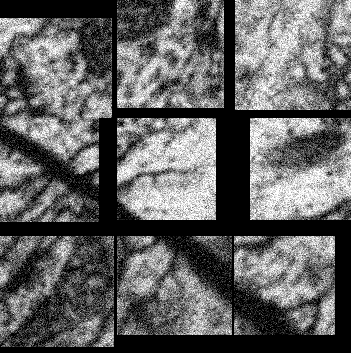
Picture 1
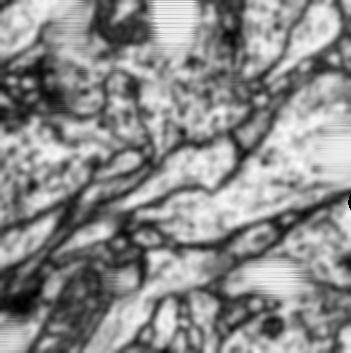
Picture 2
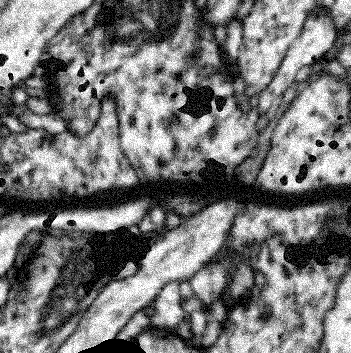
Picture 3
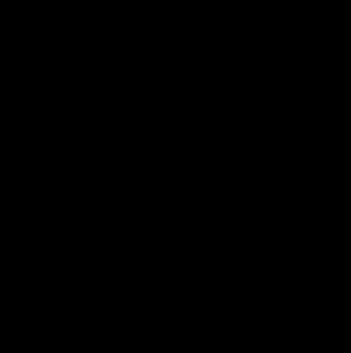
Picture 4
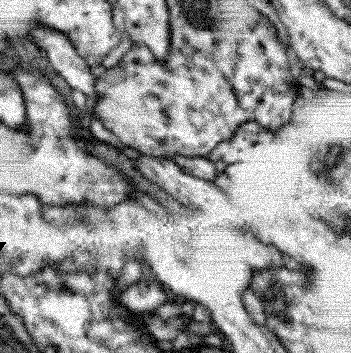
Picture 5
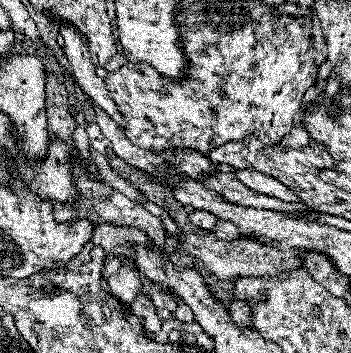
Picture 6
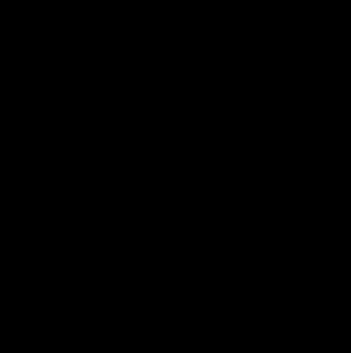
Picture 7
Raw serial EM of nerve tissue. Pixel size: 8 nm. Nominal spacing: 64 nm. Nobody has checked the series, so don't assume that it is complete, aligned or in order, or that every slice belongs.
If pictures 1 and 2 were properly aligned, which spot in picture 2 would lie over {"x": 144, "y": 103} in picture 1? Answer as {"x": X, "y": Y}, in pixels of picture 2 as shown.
{"x": 171, "y": 101}

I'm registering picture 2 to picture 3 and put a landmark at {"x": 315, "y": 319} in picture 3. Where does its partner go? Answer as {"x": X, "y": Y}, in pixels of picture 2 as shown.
{"x": 324, "y": 339}

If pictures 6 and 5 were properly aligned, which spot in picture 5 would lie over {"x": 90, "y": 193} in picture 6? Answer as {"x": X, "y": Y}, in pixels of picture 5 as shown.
{"x": 87, "y": 189}

